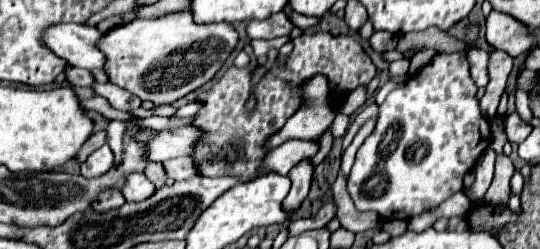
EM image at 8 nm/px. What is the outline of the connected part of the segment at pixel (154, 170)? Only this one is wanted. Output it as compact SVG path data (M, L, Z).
M156 162L156 164L148 164L148 170L146 170L146 176L156 184L156 188L162 188L166 184L166 172L164 172L164 166L162 162Z

